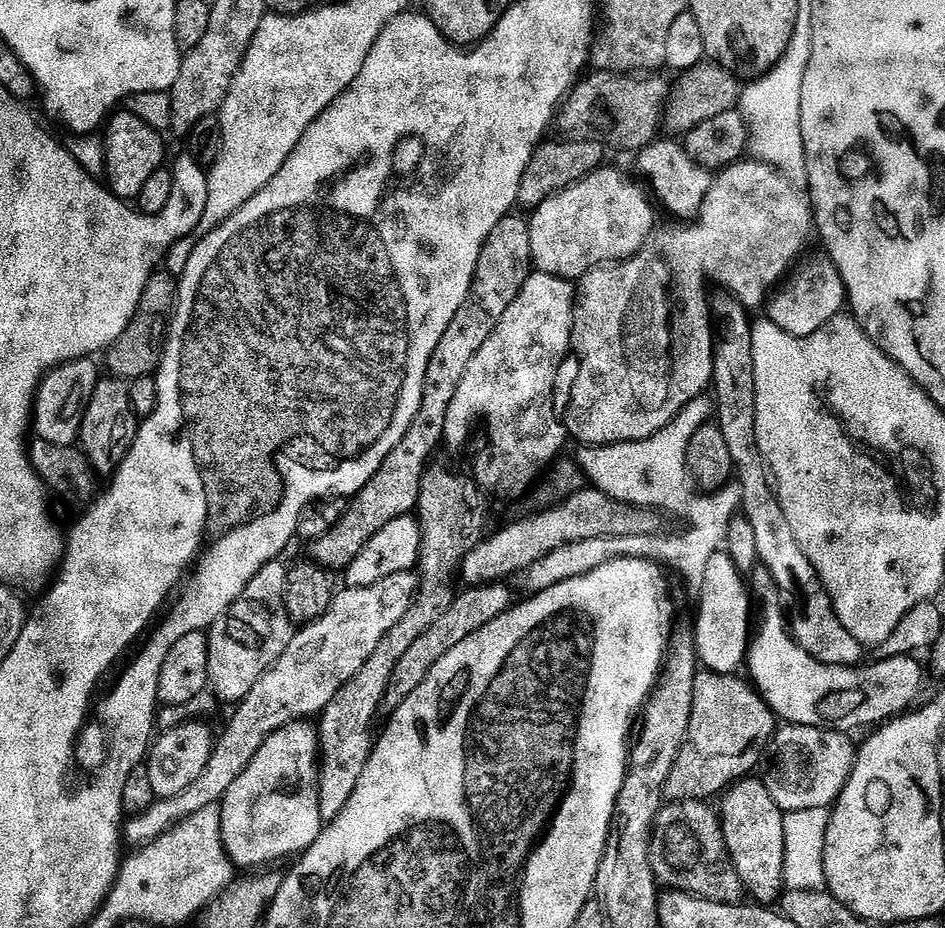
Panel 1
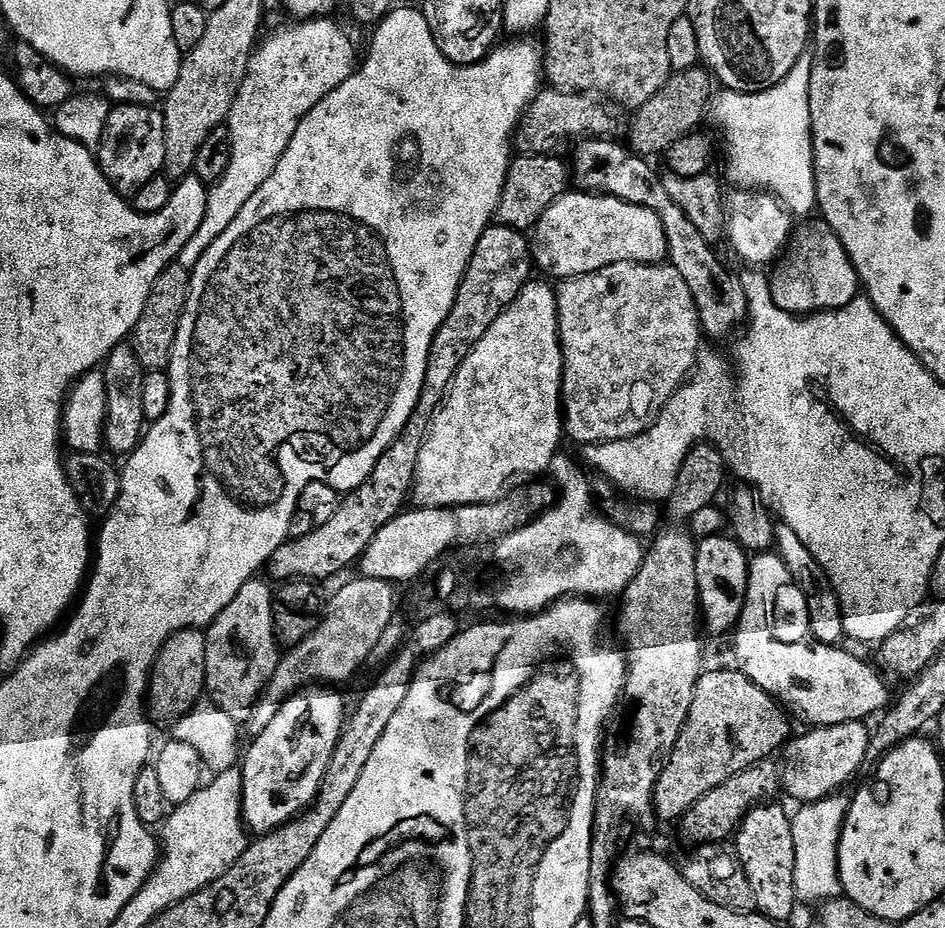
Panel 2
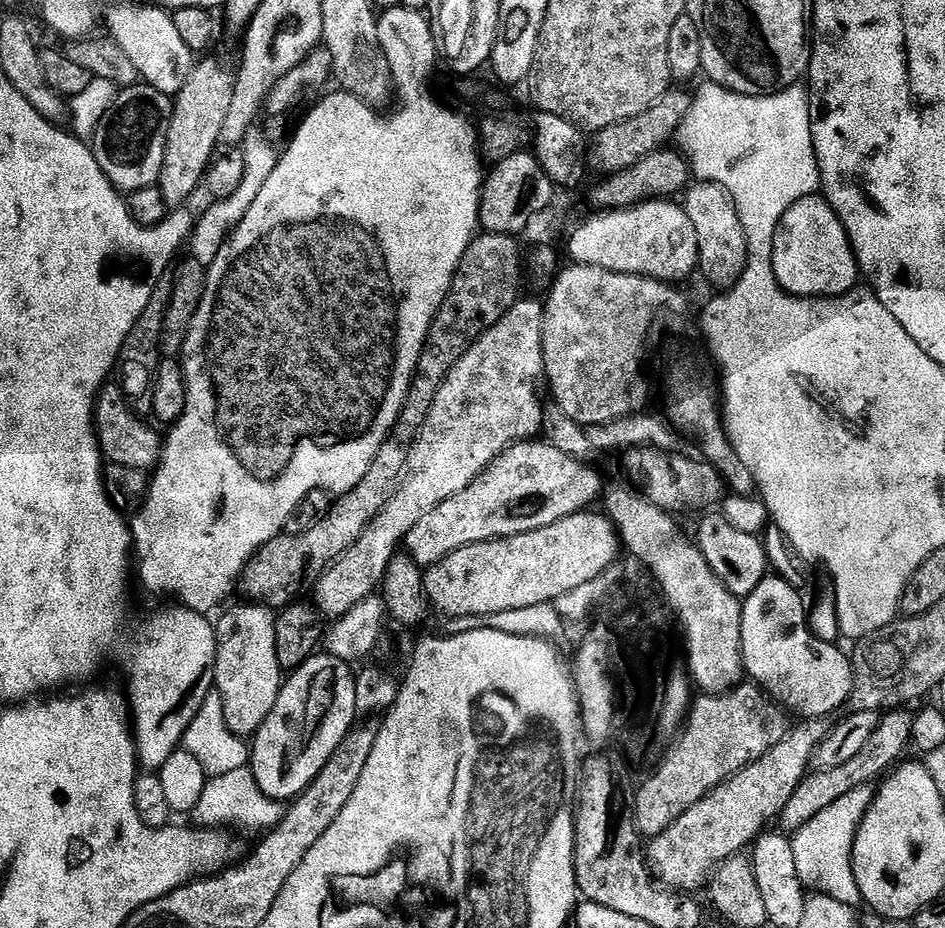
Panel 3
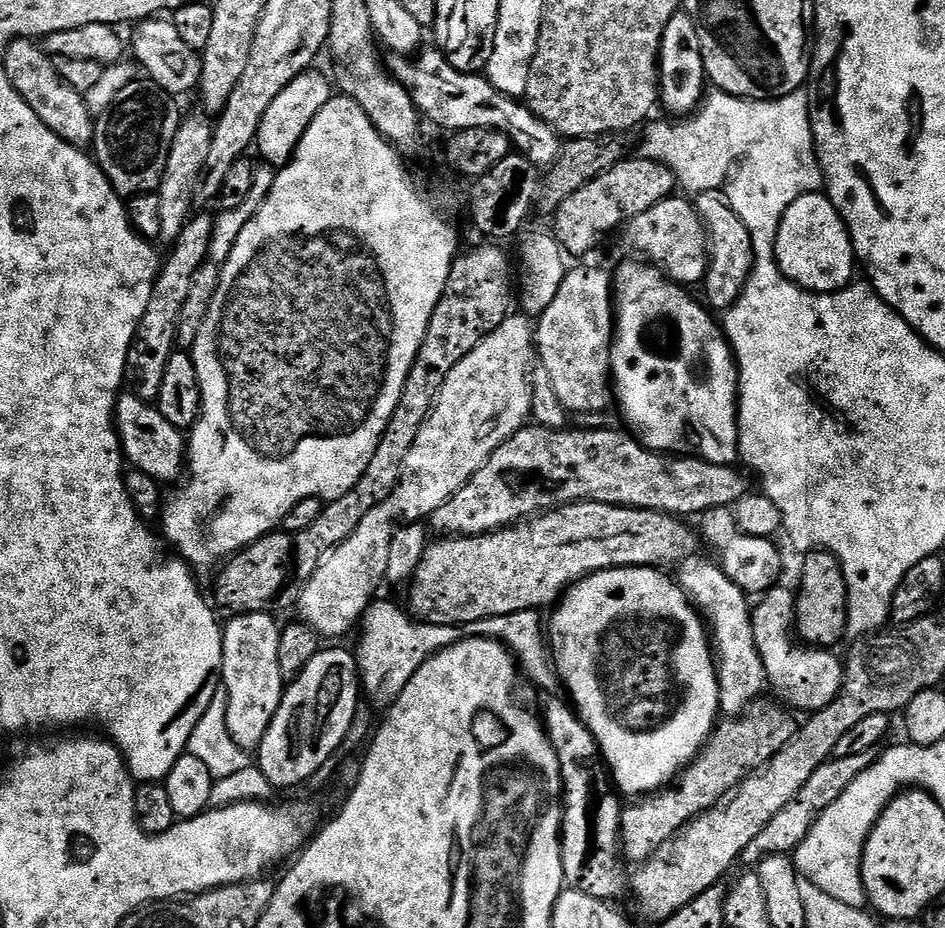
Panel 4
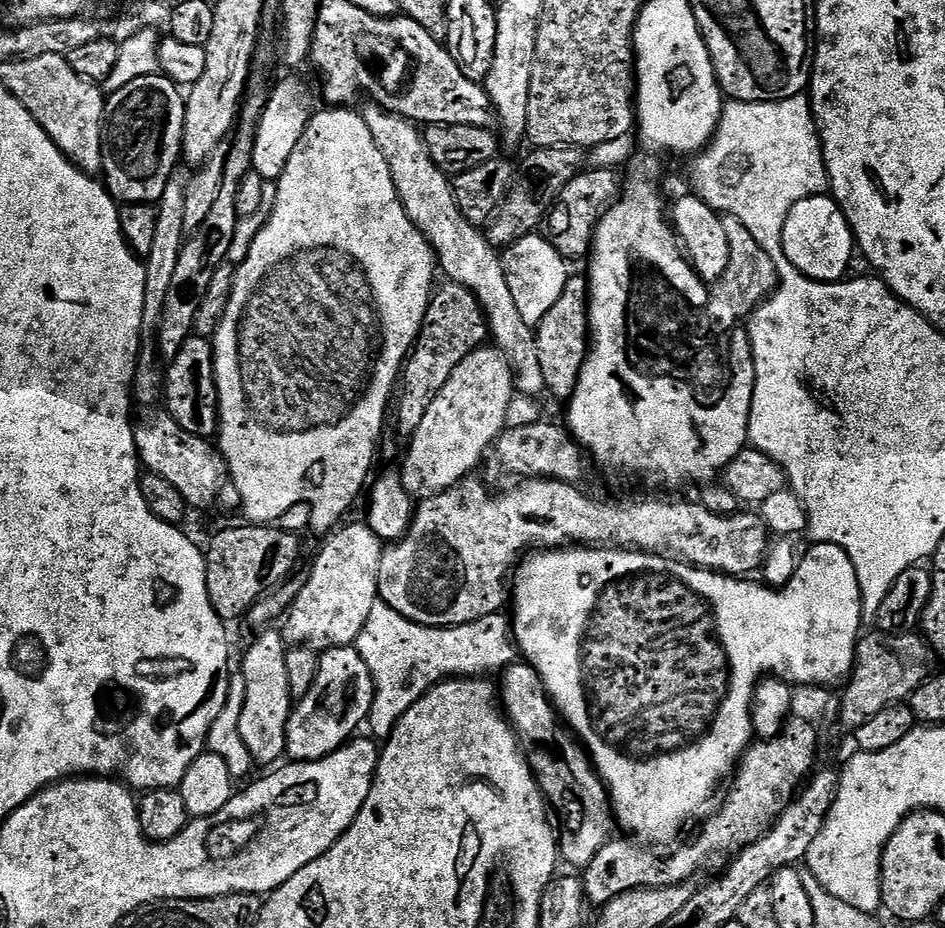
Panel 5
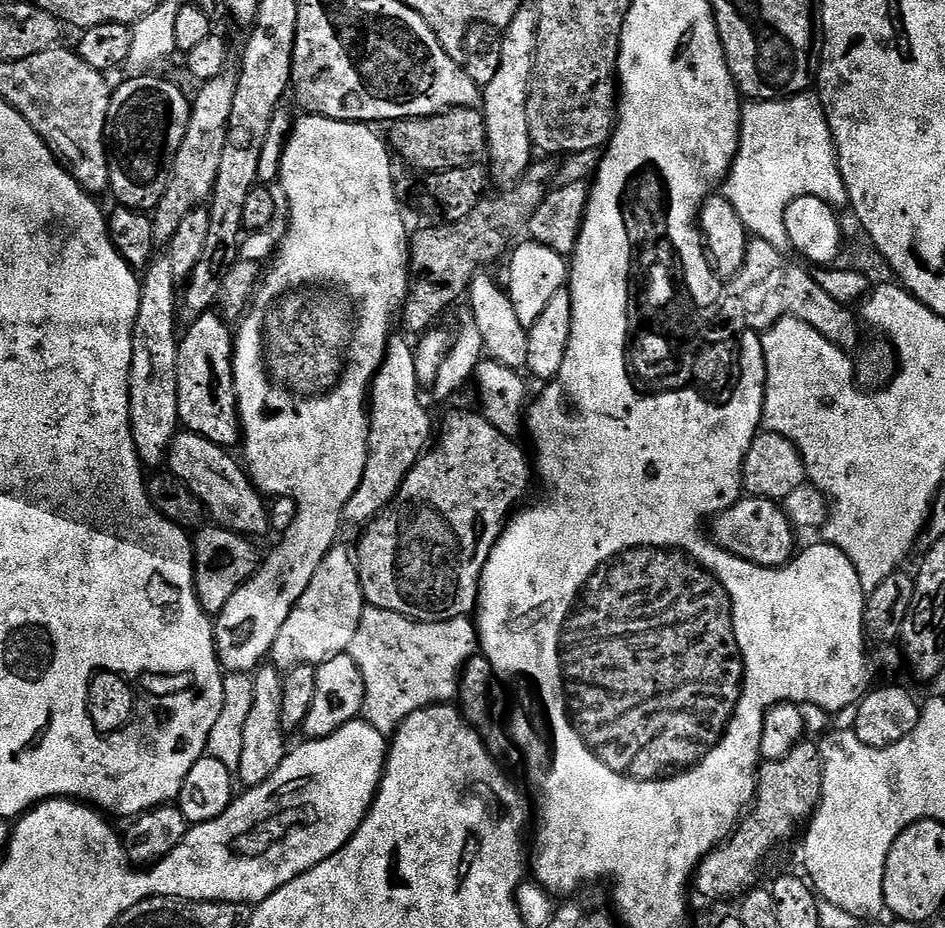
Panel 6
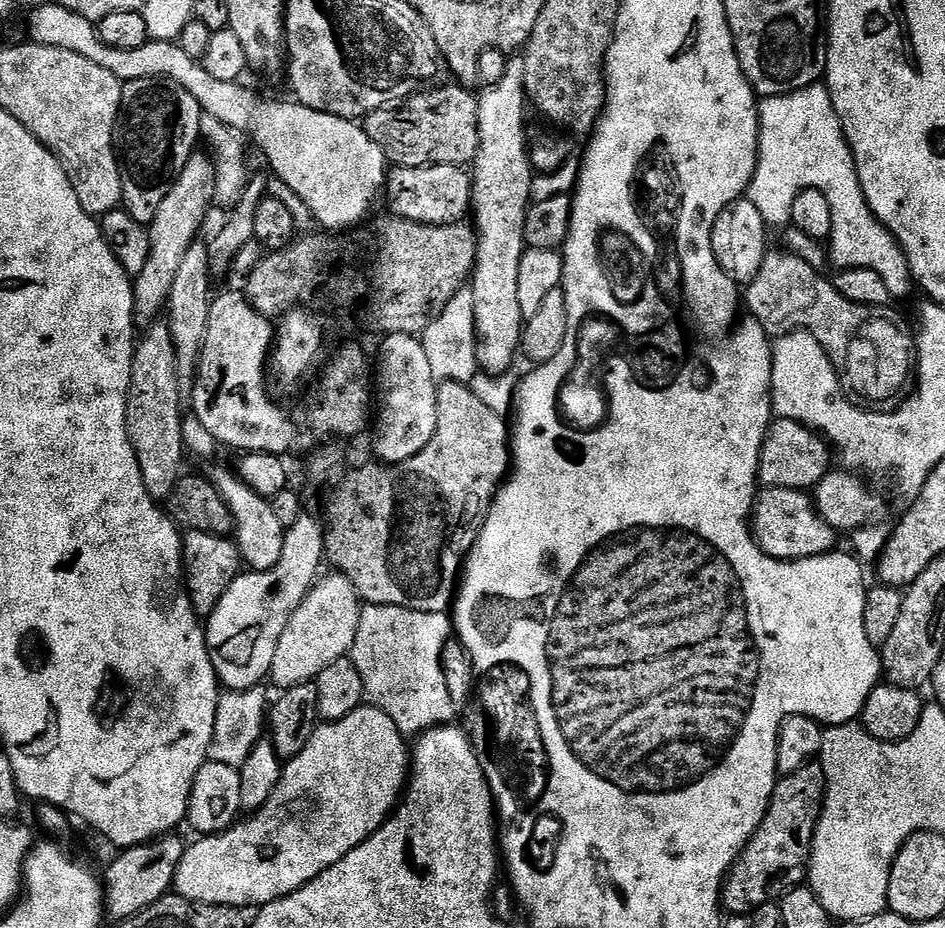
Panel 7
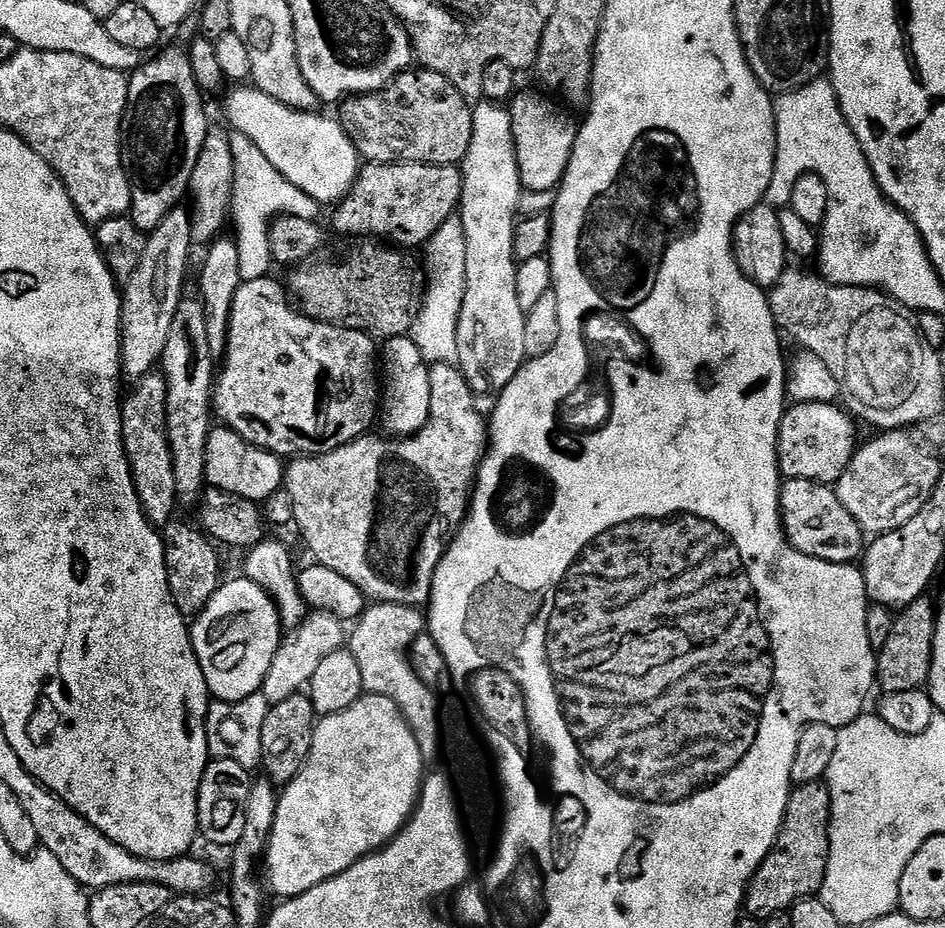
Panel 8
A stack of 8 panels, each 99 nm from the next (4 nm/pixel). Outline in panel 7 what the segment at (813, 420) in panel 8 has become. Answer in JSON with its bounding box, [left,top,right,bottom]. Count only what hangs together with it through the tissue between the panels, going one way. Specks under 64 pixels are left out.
[759,418,834,490]

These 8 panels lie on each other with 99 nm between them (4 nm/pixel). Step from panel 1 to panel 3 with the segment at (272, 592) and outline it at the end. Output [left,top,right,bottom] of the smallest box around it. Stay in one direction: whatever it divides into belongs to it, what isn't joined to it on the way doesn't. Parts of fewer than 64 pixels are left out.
[214,602,282,738]

